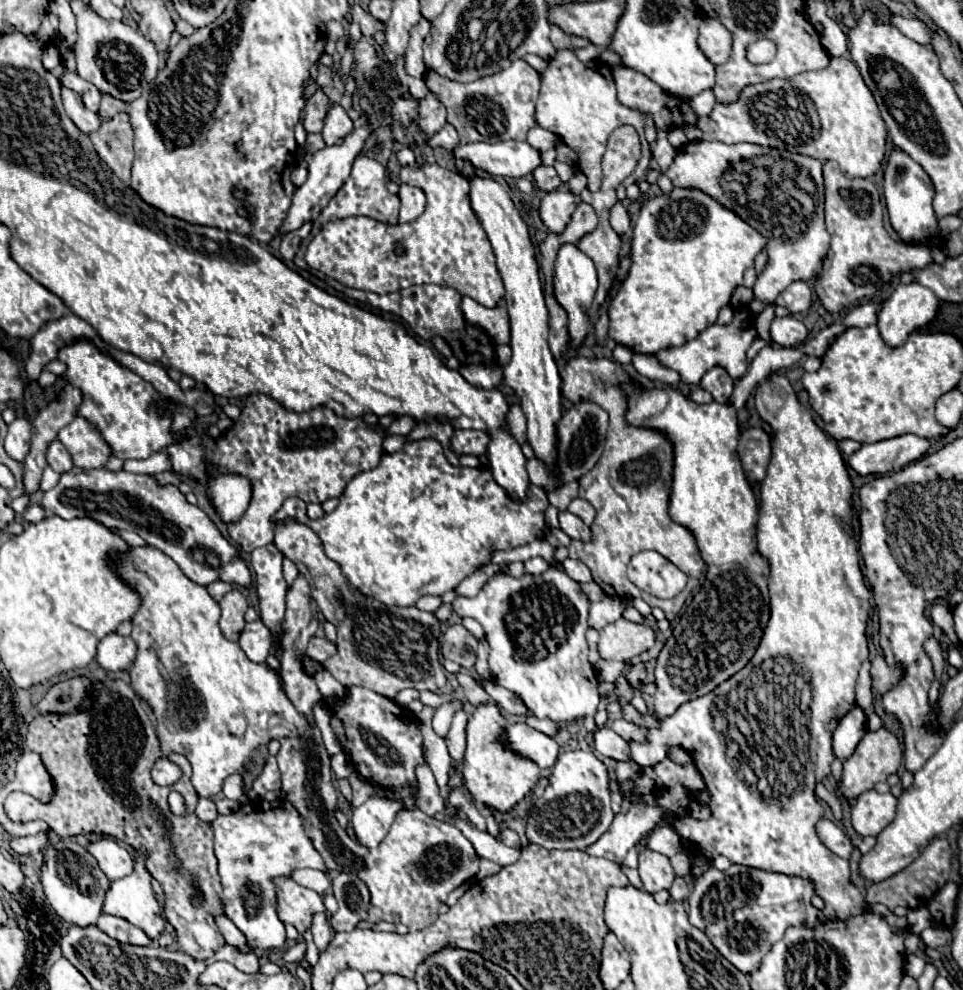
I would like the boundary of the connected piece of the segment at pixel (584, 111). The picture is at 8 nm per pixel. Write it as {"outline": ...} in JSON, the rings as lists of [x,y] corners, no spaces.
{"outline":[[[559,49],[557,55],[547,63],[547,69],[541,75],[541,91],[535,107],[535,123],[551,133],[557,133],[563,143],[573,147],[579,153],[579,159],[585,161],[585,175],[589,179],[587,189],[597,191],[601,185],[601,157],[605,151],[605,139],[621,127],[621,125],[633,125],[639,133],[641,145],[643,145],[643,157],[640,158],[631,177],[626,179],[617,188],[617,198],[626,198],[626,187],[631,181],[637,182],[646,176],[651,159],[650,145],[645,141],[643,125],[645,117],[639,111],[633,111],[629,107],[619,105],[615,95],[615,83],[613,77],[605,65],[605,75],[601,75],[597,69],[587,67],[581,63],[571,49]]]}

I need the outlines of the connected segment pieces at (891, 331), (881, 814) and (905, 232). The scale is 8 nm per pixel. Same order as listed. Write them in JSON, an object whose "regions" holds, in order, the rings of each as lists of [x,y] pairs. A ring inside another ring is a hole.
{"regions":[[[[919,283],[899,285],[893,295],[883,301],[877,315],[879,331],[887,345],[897,347],[905,343],[907,335],[935,319],[939,311],[939,299],[927,287]]],[[[867,791],[861,793],[857,803],[851,805],[851,825],[859,835],[879,835],[893,819],[895,819],[895,809],[897,809],[897,799],[891,793],[877,793],[877,791]]],[[[893,149],[887,169],[885,169],[885,185],[883,195],[887,201],[887,211],[891,219],[891,227],[897,231],[903,243],[929,243],[937,229],[937,219],[933,211],[933,185],[929,175],[923,171],[919,163],[915,163],[907,153],[901,149]]]]}

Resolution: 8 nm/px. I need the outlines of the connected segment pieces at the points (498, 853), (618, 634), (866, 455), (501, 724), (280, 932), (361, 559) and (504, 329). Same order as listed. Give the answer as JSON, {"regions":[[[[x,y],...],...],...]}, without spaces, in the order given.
{"regions":[[[[441,811],[441,813],[433,815],[433,817],[435,817],[437,821],[445,821],[445,823],[449,823],[449,825],[457,827],[457,829],[471,841],[471,845],[475,847],[475,851],[477,851],[479,857],[491,859],[491,861],[499,863],[501,867],[511,865],[511,863],[515,863],[515,861],[521,857],[521,849],[507,847],[507,845],[503,845],[499,839],[495,839],[493,835],[483,833],[483,831],[477,831],[477,829],[471,827],[465,819],[461,819],[457,811],[455,811],[451,817],[447,817],[445,811]]],[[[619,619],[599,631],[597,651],[601,659],[631,661],[649,651],[655,643],[655,633],[647,625],[637,625],[627,619]]],[[[901,435],[869,445],[847,457],[847,465],[859,475],[885,475],[919,459],[929,449],[929,441],[917,435]]],[[[493,703],[477,705],[475,713],[469,717],[467,723],[467,751],[463,759],[463,779],[469,793],[477,801],[499,811],[509,811],[517,801],[521,801],[535,787],[541,775],[539,773],[541,769],[531,759],[517,755],[517,751],[511,751],[503,743],[507,725],[509,721],[499,705]]],[[[277,799],[273,803],[259,801],[255,805],[243,805],[237,813],[231,815],[219,815],[213,823],[213,833],[215,833],[215,855],[219,859],[219,875],[221,875],[221,885],[223,885],[223,895],[225,895],[225,915],[237,925],[237,929],[247,937],[247,945],[251,949],[279,949],[285,943],[285,925],[279,921],[275,909],[277,909],[277,899],[275,899],[275,889],[271,883],[271,877],[279,875],[291,875],[293,869],[297,867],[311,867],[325,871],[325,863],[321,855],[315,851],[311,841],[307,839],[303,831],[303,819],[297,813],[297,809],[283,799]]],[[[437,439],[407,441],[397,453],[383,453],[381,463],[365,473],[355,475],[345,493],[339,497],[339,505],[333,513],[311,521],[305,515],[305,503],[291,497],[273,515],[273,523],[285,523],[285,519],[297,519],[297,523],[309,525],[323,541],[325,555],[339,563],[343,575],[363,595],[371,595],[385,605],[409,607],[423,595],[443,595],[455,589],[467,575],[487,565],[491,551],[513,549],[527,545],[547,533],[543,521],[543,501],[549,505],[547,495],[537,485],[529,487],[527,501],[513,501],[493,481],[487,467],[453,467],[443,453]]],[[[463,297],[461,311],[463,311],[463,315],[467,315],[467,323],[471,323],[475,327],[479,325],[497,345],[507,345],[509,343],[509,339],[511,339],[509,315],[507,315],[507,309],[503,305],[487,309],[487,307],[475,303],[473,299]]]]}

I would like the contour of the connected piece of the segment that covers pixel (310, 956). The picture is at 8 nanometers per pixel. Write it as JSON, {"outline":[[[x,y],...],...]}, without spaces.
{"outline":[[[309,929],[303,933],[303,937],[305,937],[305,941],[307,941],[307,961],[309,961],[311,967],[313,967],[313,965],[317,963],[319,951],[317,951],[317,947],[315,947],[315,943],[313,943],[313,937],[311,937],[311,931],[309,931]]]}

